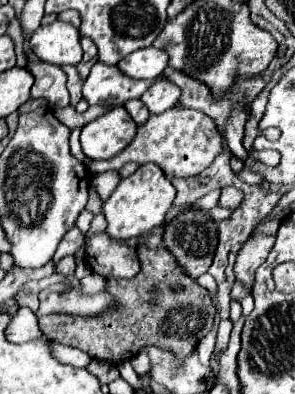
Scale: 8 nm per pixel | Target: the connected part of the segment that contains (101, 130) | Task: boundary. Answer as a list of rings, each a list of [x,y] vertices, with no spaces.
[[[115,106],[81,128],[81,150],[91,160],[117,156],[137,132],[137,124],[123,106]]]

